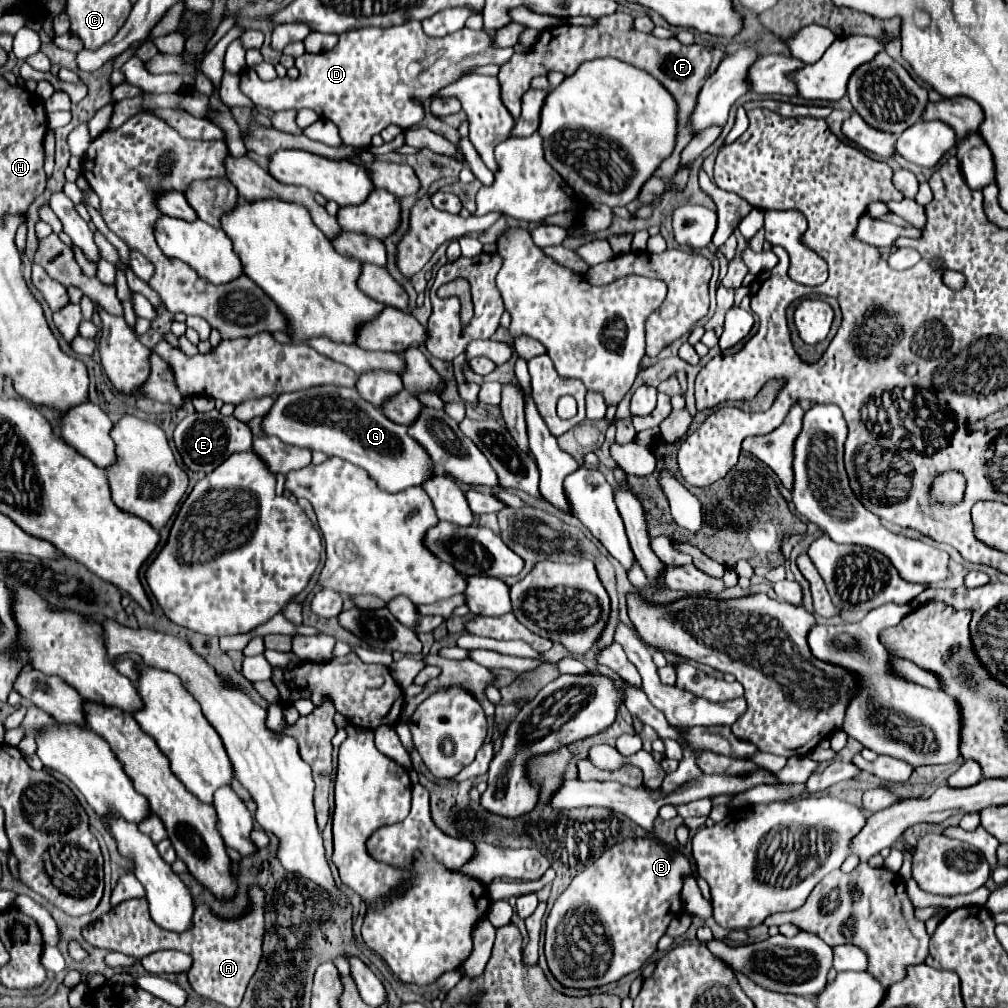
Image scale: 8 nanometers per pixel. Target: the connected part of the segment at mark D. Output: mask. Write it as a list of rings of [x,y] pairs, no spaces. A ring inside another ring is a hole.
[[[409,20],[393,28],[357,28],[357,30],[343,32],[339,36],[339,44],[333,50],[323,52],[323,54],[303,54],[295,58],[295,66],[299,68],[299,76],[295,80],[285,76],[285,78],[275,78],[271,82],[265,82],[257,76],[253,68],[247,68],[241,72],[239,88],[255,106],[261,106],[273,112],[311,108],[321,118],[331,120],[339,128],[339,136],[345,144],[369,146],[371,138],[379,134],[383,128],[387,128],[389,124],[409,128],[421,122],[425,118],[425,100],[429,100],[437,90],[461,78],[463,72],[471,66],[495,64],[497,58],[501,58],[503,54],[505,54],[503,62],[507,62],[511,56],[509,50],[511,48],[499,54],[495,48],[491,48],[487,32],[483,30],[473,32],[469,28],[461,28],[449,36],[431,38],[421,30],[421,22]]]

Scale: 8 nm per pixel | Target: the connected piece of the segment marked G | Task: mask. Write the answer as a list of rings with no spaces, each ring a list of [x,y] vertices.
[[[329,384],[281,394],[261,418],[261,432],[297,448],[339,456],[363,468],[377,488],[385,492],[421,486],[435,476],[435,464],[429,452],[407,434],[407,426],[391,422],[381,410],[369,406],[355,388]]]

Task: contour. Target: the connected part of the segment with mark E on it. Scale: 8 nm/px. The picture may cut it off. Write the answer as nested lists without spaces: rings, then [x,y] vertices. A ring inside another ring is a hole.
[[[219,410],[195,412],[195,414],[185,416],[177,424],[173,440],[175,440],[175,446],[177,446],[185,466],[195,472],[205,472],[205,474],[215,470],[233,452],[245,452],[253,446],[251,428],[245,422],[237,420],[235,416],[223,416]]]

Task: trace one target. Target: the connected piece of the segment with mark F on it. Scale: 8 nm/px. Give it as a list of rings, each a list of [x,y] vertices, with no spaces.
[[[621,12],[597,18],[595,26],[559,24],[549,30],[543,30],[529,52],[513,54],[511,60],[505,66],[501,66],[501,70],[497,74],[499,84],[503,86],[501,98],[507,106],[507,110],[511,112],[511,116],[519,118],[519,114],[521,114],[519,100],[531,88],[531,80],[535,76],[545,76],[551,70],[559,70],[565,76],[569,76],[569,74],[573,74],[573,70],[577,70],[577,66],[581,62],[605,58],[605,56],[613,56],[617,60],[629,62],[635,68],[647,70],[653,78],[657,78],[677,102],[677,118],[681,120],[679,124],[687,126],[687,120],[689,120],[689,114],[693,112],[697,94],[699,94],[701,86],[705,84],[705,80],[709,78],[709,74],[713,74],[713,70],[717,70],[723,52],[711,50],[711,48],[699,46],[699,44],[683,46],[677,42],[677,38],[659,40],[653,34],[643,34],[633,28],[633,16],[621,14]]]

